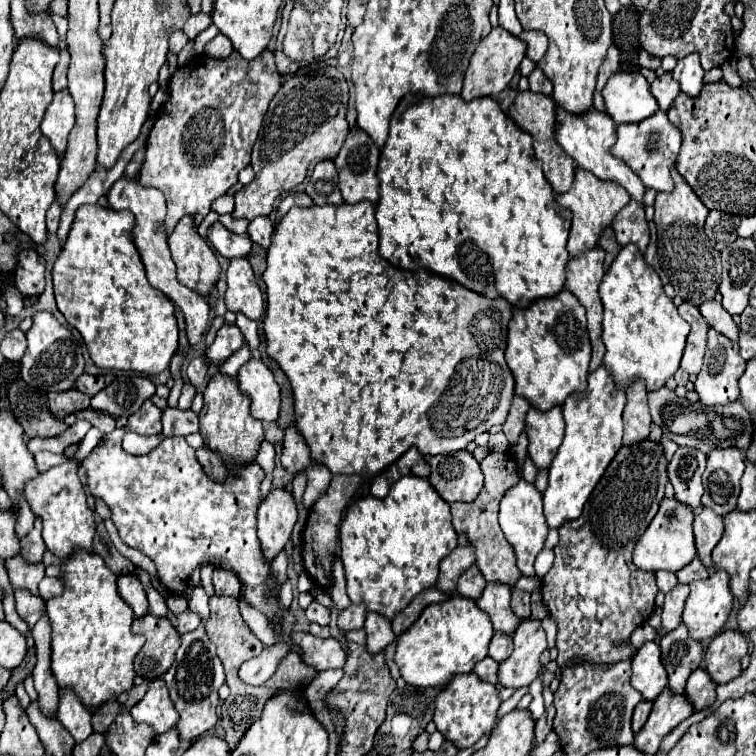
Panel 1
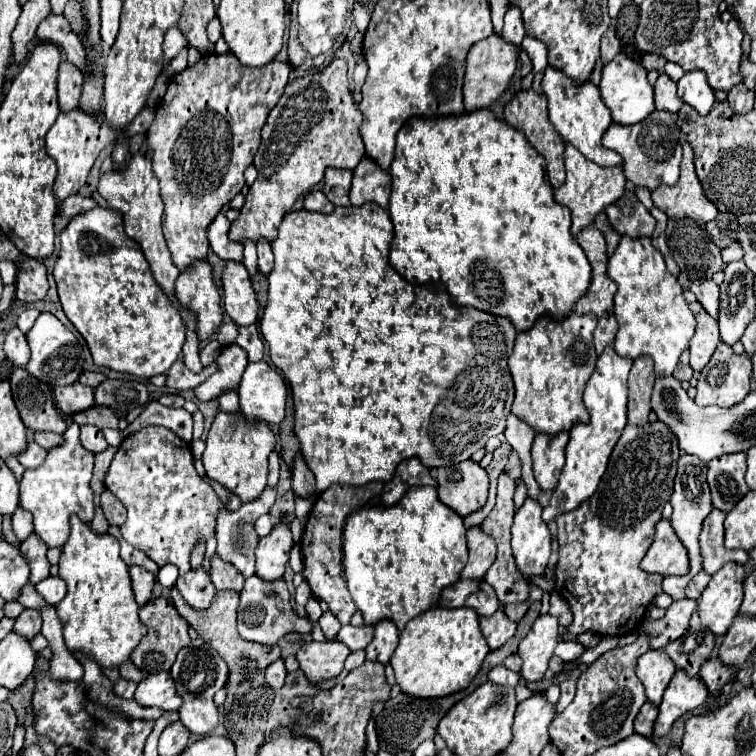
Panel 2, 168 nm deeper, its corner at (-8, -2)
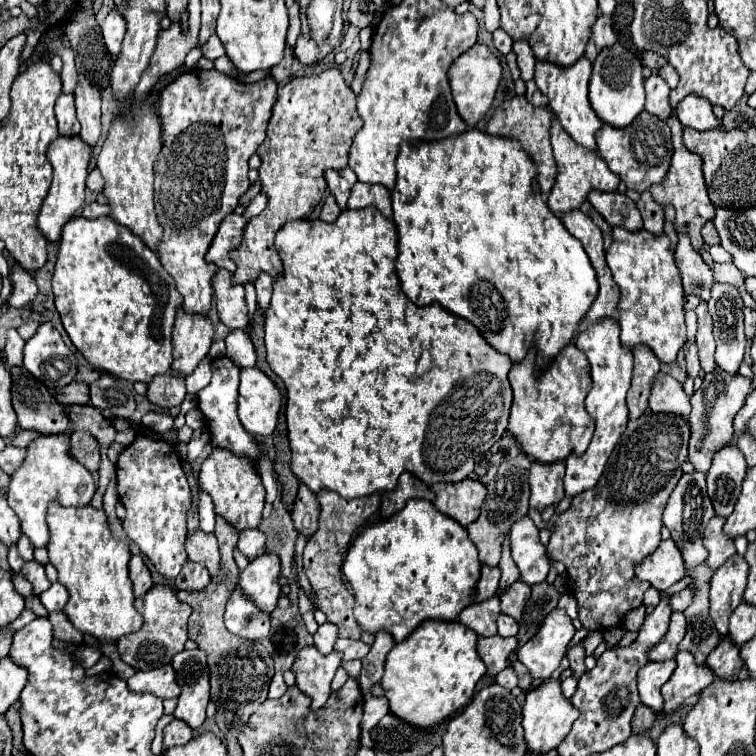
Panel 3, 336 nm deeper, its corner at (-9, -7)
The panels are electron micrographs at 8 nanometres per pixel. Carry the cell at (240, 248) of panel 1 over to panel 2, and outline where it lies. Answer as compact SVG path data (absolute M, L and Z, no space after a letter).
M219 213L213 223L207 227L207 239L215 255L229 261L243 261L243 243L229 239L229 221L225 221L225 215Z

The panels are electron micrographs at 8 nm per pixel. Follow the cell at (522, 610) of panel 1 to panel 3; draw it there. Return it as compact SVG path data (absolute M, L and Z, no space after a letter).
M500 614L498 618L498 634L508 638L508 636L516 636L518 634L518 624L512 622L512 618L508 618L506 614Z

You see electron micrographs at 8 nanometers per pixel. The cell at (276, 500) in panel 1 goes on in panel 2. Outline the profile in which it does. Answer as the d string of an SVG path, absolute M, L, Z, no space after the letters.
M279 521L267 537L259 539L259 547L255 551L255 555L257 555L255 575L259 575L265 581L283 577L291 547L293 547L291 529L285 521Z

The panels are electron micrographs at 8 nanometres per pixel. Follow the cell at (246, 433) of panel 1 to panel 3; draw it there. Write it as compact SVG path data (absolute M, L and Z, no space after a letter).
M220 448L212 450L212 454L204 460L204 464L200 468L198 486L200 486L200 490L204 490L212 496L216 516L224 518L238 532L248 530L248 528L258 528L258 524L262 522L264 486L248 458L238 458L232 452L220 450Z

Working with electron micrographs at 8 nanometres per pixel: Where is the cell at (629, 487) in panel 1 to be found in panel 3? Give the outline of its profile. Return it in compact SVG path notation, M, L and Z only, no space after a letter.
M648 412L636 420L630 420L622 438L614 446L608 458L608 466L598 484L592 490L584 490L584 494L576 494L570 508L558 516L556 532L550 538L548 552L554 560L564 562L566 566L568 592L574 594L574 598L578 600L578 620L586 630L604 632L608 628L620 626L624 616L632 608L638 608L642 604L642 594L650 588L650 584L636 578L634 566L636 562L652 554L652 550L656 550L660 544L662 512L682 476L680 466L688 456L688 438L688 422L676 414Z

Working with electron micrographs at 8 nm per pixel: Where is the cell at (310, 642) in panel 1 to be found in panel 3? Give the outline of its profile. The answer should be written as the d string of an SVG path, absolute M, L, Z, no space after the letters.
M314 646L302 648L292 664L292 672L296 674L296 686L302 694L310 696L312 710L318 710L324 706L324 702L330 696L330 682L342 664L342 658L338 652L332 652L328 656L320 654Z

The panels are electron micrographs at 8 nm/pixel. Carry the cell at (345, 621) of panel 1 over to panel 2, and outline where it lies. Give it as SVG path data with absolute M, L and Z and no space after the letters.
M343 625L337 639L341 643L345 643L351 651L357 651L357 649L365 649L371 639L373 639L373 627L371 625L361 625L361 627L353 627L353 625Z

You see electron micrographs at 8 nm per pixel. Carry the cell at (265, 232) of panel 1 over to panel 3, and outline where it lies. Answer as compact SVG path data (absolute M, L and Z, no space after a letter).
M260 274L260 278L256 280L256 294L258 294L258 310L264 314L270 306L270 296L272 296L272 278L268 278L268 274Z

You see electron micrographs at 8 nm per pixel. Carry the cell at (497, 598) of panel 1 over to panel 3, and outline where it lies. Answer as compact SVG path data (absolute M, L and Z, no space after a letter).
M490 636L490 638L478 638L478 654L486 664L486 676L496 678L498 672L502 672L506 666L510 666L510 656L516 652L518 640L502 638L502 636Z

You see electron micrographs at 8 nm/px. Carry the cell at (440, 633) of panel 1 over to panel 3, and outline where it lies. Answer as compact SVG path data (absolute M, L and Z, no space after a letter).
M426 620L404 642L396 644L386 658L386 672L380 680L384 696L388 698L390 704L388 706L390 714L394 714L404 722L410 722L422 734L434 734L444 720L454 716L460 708L464 708L470 702L478 680L486 674L486 666L476 652L476 640L478 634L456 620L454 622Z

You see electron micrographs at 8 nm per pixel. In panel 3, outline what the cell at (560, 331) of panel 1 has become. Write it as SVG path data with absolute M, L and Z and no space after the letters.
M572 342L556 356L544 374L536 374L534 358L536 354L530 352L524 362L514 364L510 370L514 402L508 430L518 440L526 456L540 464L552 464L566 460L572 452L582 454L590 444L594 422L584 408L584 398L590 390L590 366Z

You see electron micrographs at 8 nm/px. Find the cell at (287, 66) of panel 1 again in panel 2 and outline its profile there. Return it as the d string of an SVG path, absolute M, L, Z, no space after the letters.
M291 29L291 37L289 37L289 63L291 63L291 67L299 69L299 67L305 65L305 59L307 59L307 55L305 55L303 47L297 41L297 29Z

